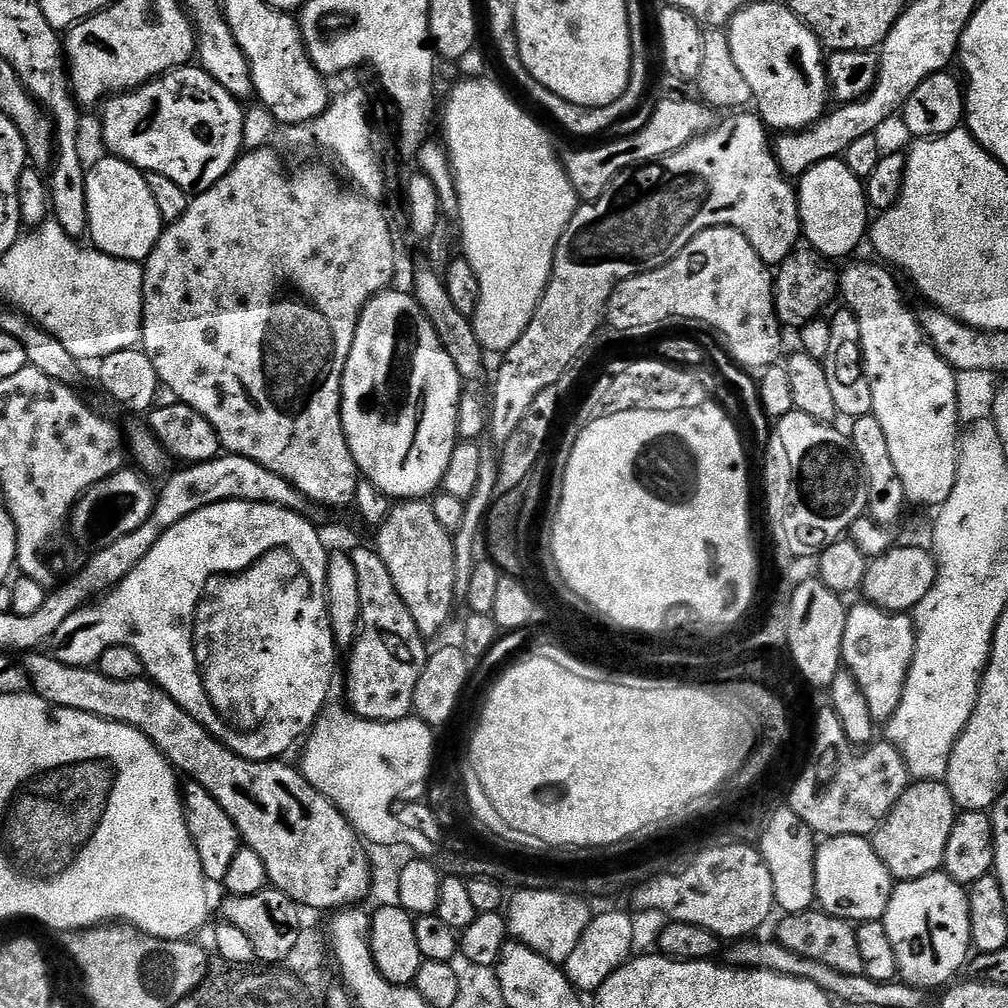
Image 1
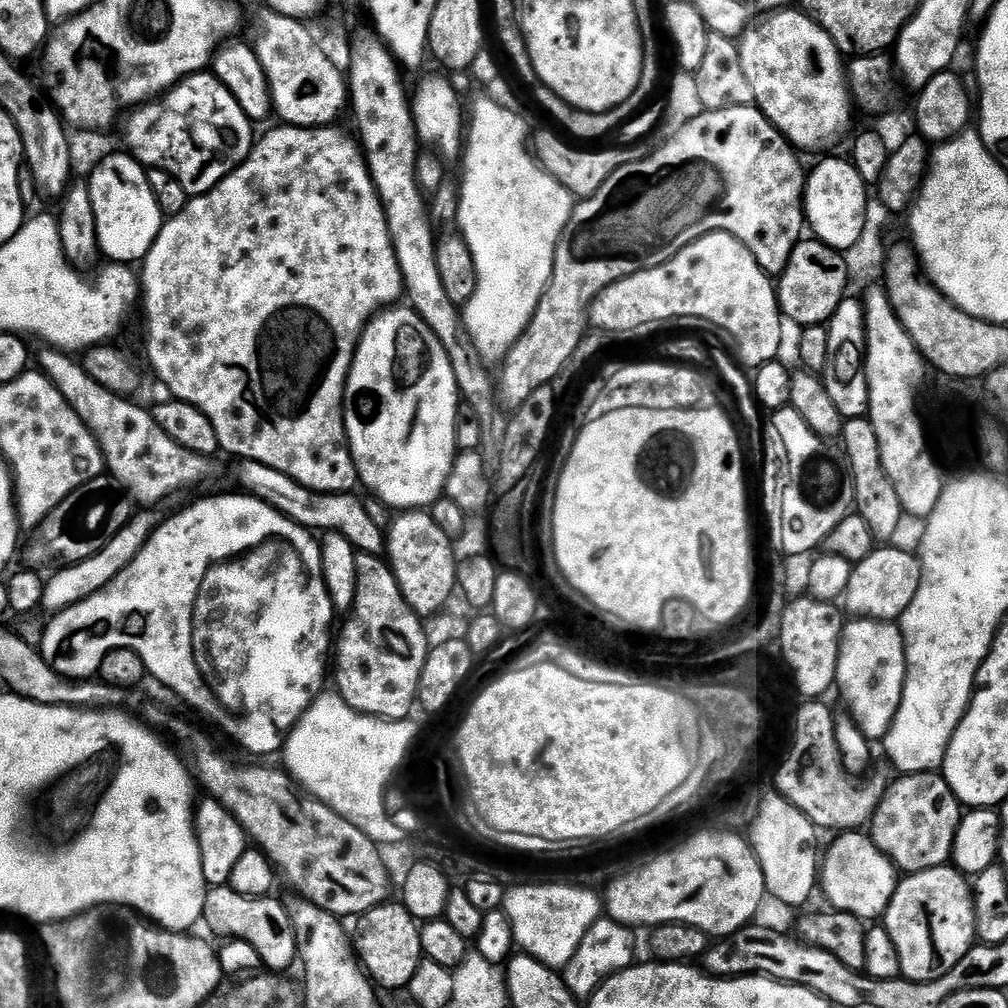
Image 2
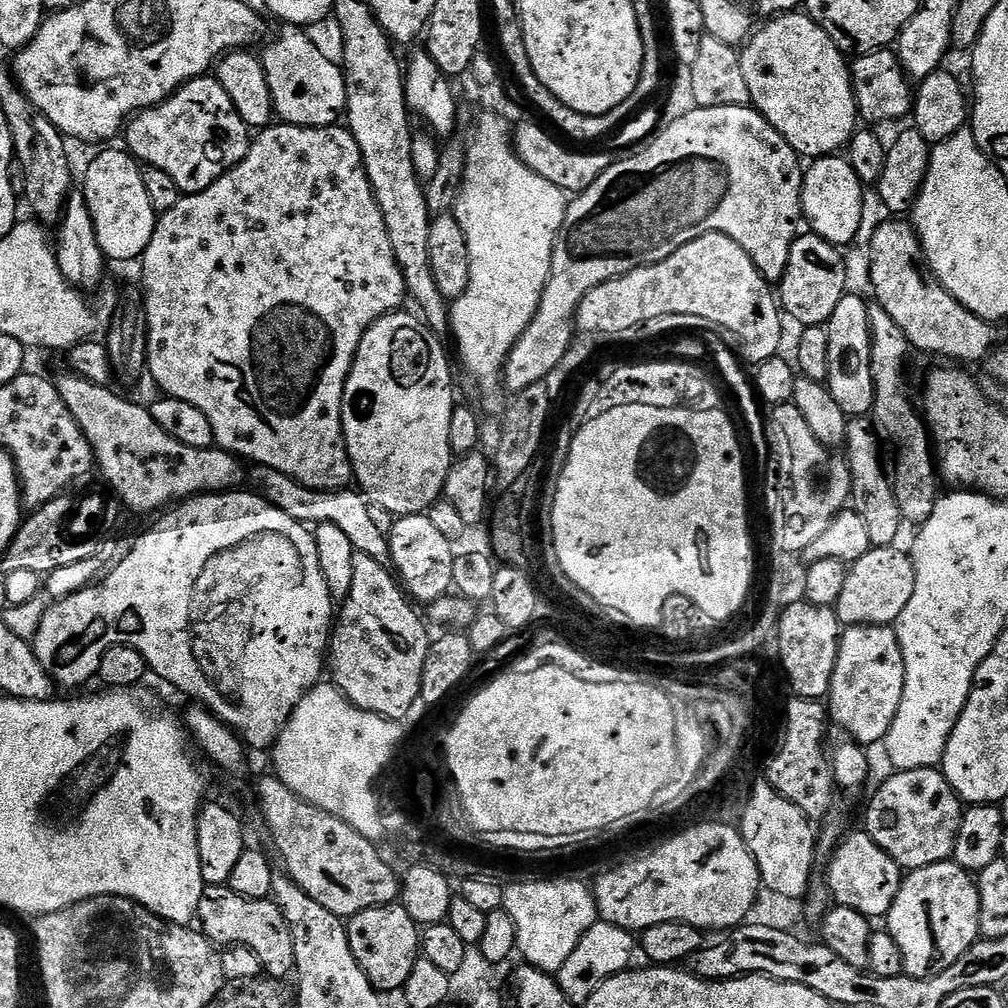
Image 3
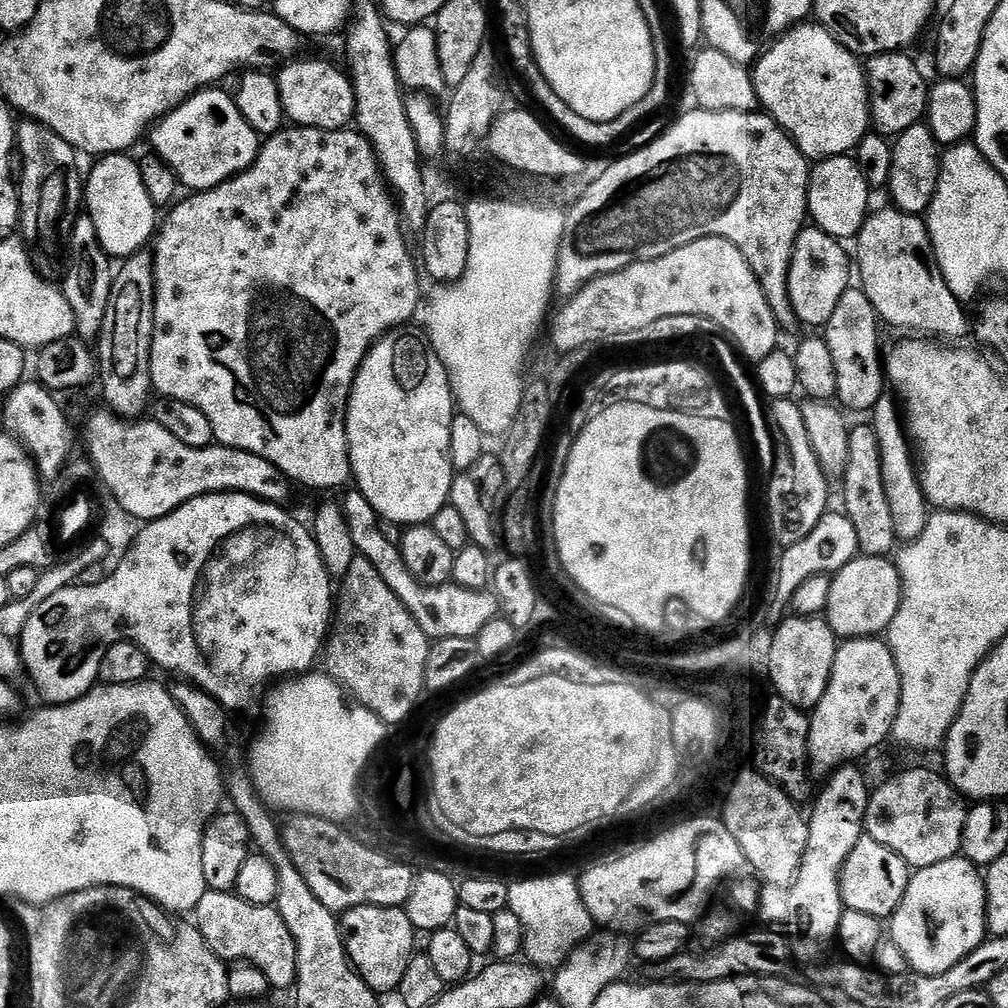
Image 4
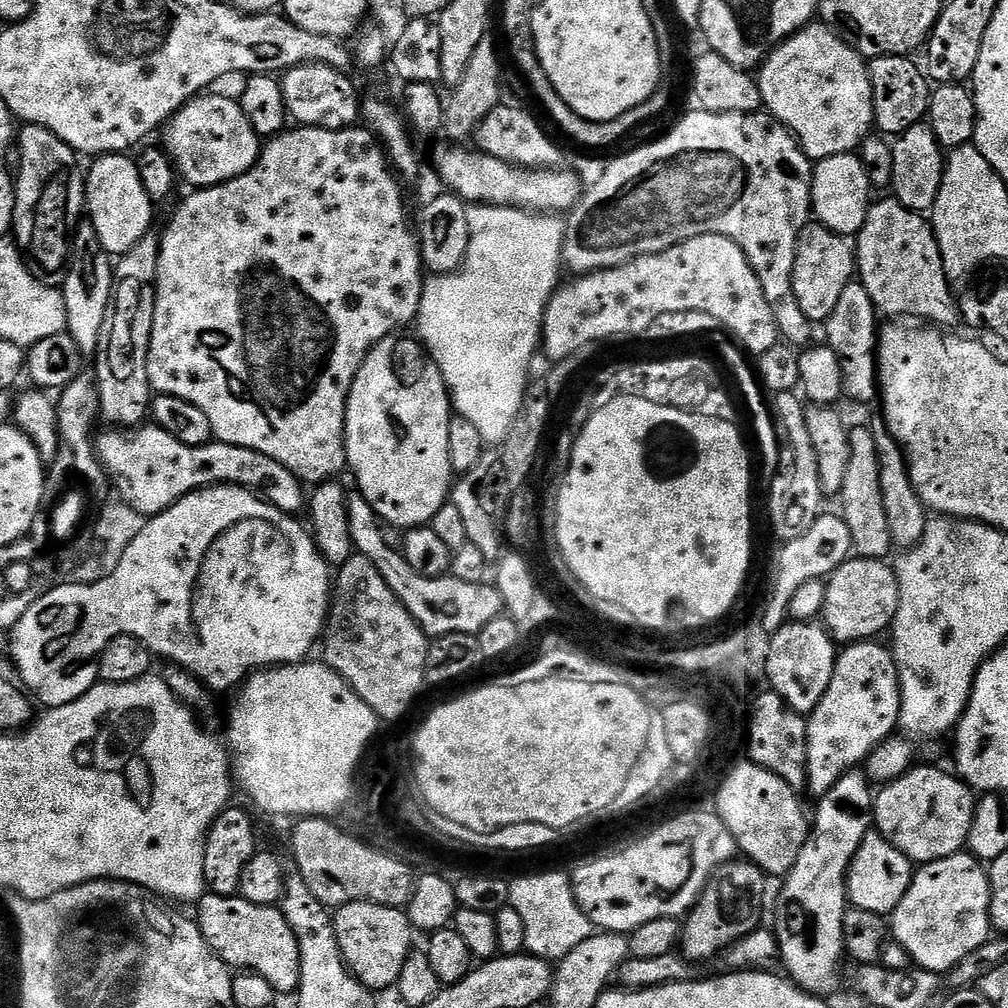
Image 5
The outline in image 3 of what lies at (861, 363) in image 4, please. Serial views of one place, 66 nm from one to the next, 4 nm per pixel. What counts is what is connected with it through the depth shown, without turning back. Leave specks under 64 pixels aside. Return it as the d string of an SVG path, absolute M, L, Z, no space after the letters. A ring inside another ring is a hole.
M845 294L834 306L834 314L826 325L828 330L827 385L834 402L842 406L849 418L864 418L872 411L876 388L872 385L872 339L868 326L869 305L860 296Z

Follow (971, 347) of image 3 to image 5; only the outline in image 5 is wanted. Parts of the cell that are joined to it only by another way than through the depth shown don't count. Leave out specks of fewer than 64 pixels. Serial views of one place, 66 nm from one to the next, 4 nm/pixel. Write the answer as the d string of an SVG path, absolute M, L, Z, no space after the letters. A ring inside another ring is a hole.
M895 198L880 200L868 209L868 216L854 240L854 255L858 269L859 283L864 285L866 294L870 294L872 305L877 313L888 316L913 316L913 321L927 322L932 326L952 324L958 320L958 300L948 287L950 281L944 273L940 248L936 244L936 236L932 233L932 225L921 213L912 212Z

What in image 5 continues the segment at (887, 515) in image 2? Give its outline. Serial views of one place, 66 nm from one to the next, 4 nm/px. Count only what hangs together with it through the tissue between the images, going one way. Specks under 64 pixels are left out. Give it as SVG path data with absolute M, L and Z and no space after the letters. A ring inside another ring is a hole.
M853 427L848 433L850 462L846 466L846 482L838 497L839 515L843 517L850 538L852 552L861 560L884 560L894 552L890 522L886 522L886 509L882 507L882 486L878 482L878 452L874 450L872 428Z

